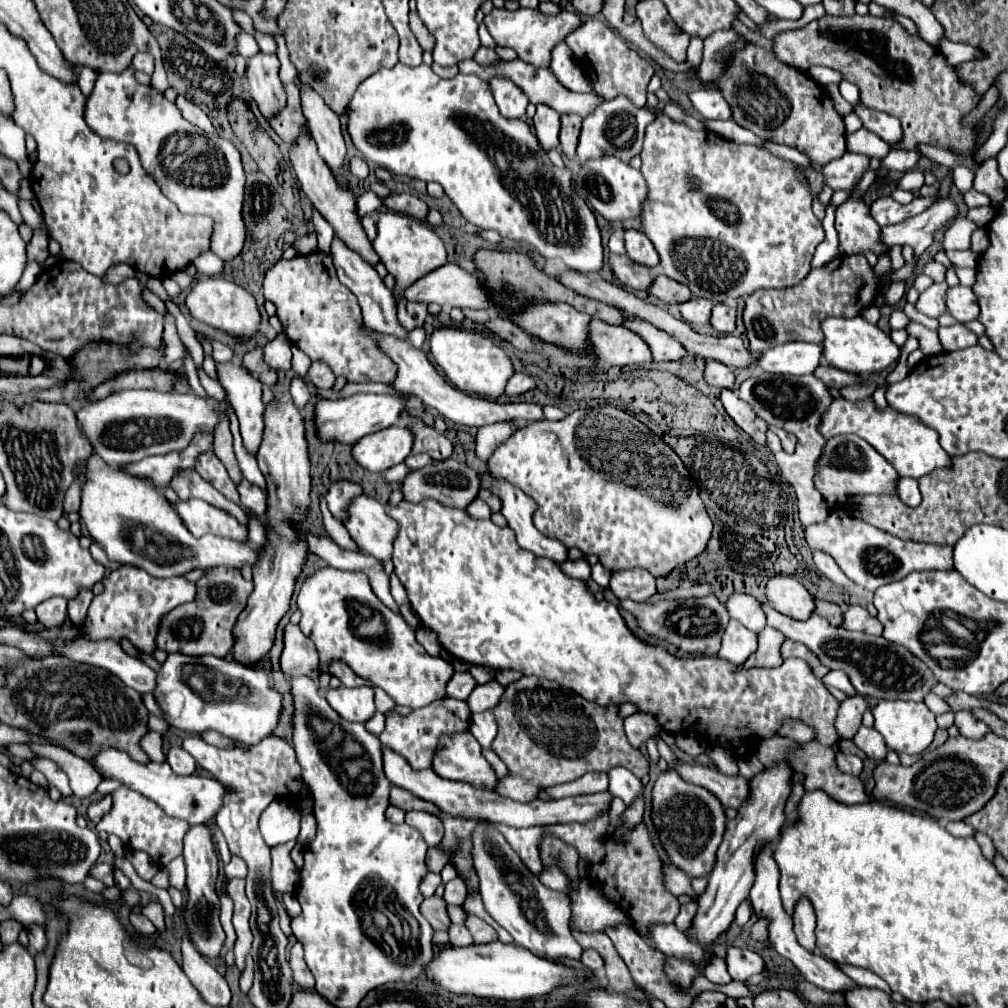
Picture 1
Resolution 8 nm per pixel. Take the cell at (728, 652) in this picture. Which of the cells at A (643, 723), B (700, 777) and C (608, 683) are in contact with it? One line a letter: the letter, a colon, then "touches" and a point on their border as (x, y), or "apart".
A: apart
B: apart
C: touches (728, 662)

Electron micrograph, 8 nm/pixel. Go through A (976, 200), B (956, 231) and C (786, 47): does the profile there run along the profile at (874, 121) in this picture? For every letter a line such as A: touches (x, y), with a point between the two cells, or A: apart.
A: apart
B: apart
C: touches (888, 114)

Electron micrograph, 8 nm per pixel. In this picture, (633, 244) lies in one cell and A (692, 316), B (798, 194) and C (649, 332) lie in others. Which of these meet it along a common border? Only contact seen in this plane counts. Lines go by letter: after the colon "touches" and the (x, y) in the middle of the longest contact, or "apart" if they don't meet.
A: apart
B: touches (653, 246)
C: apart

